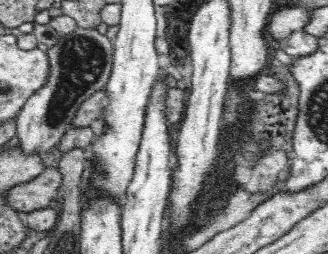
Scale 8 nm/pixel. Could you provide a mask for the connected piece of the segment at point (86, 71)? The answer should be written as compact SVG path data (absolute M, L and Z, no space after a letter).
M77 26L71 33L60 34L59 39L45 51L49 58L49 75L41 89L37 89L16 115L16 136L19 137L21 150L25 153L49 151L58 144L59 139L71 129L71 121L75 119L75 112L81 103L91 97L93 93L105 90L111 75L114 61L114 47L112 40L97 28Z

